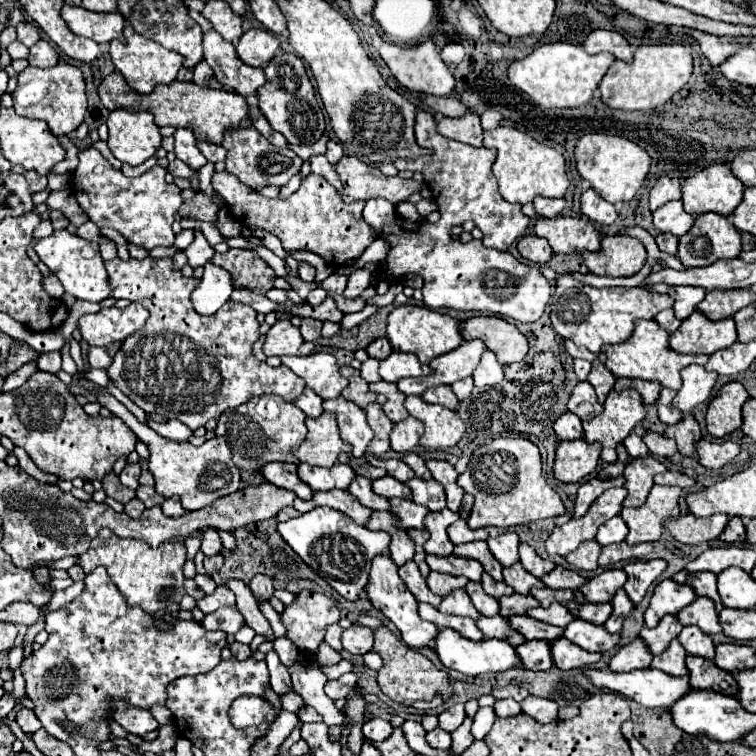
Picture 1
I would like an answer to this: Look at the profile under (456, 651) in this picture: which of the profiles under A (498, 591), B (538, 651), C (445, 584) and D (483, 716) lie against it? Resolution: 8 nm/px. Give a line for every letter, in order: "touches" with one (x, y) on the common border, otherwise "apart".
A: apart
B: touches (519, 657)
C: apart
D: apart

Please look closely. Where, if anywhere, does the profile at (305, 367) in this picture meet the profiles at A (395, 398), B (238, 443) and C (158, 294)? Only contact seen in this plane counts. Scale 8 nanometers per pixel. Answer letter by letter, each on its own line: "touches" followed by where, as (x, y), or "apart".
A: apart
B: apart
C: touches (295, 374)

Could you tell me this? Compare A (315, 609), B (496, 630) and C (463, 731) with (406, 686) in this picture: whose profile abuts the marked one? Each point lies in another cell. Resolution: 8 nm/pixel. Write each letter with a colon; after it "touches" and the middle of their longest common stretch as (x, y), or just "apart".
A: apart
B: apart
C: apart

